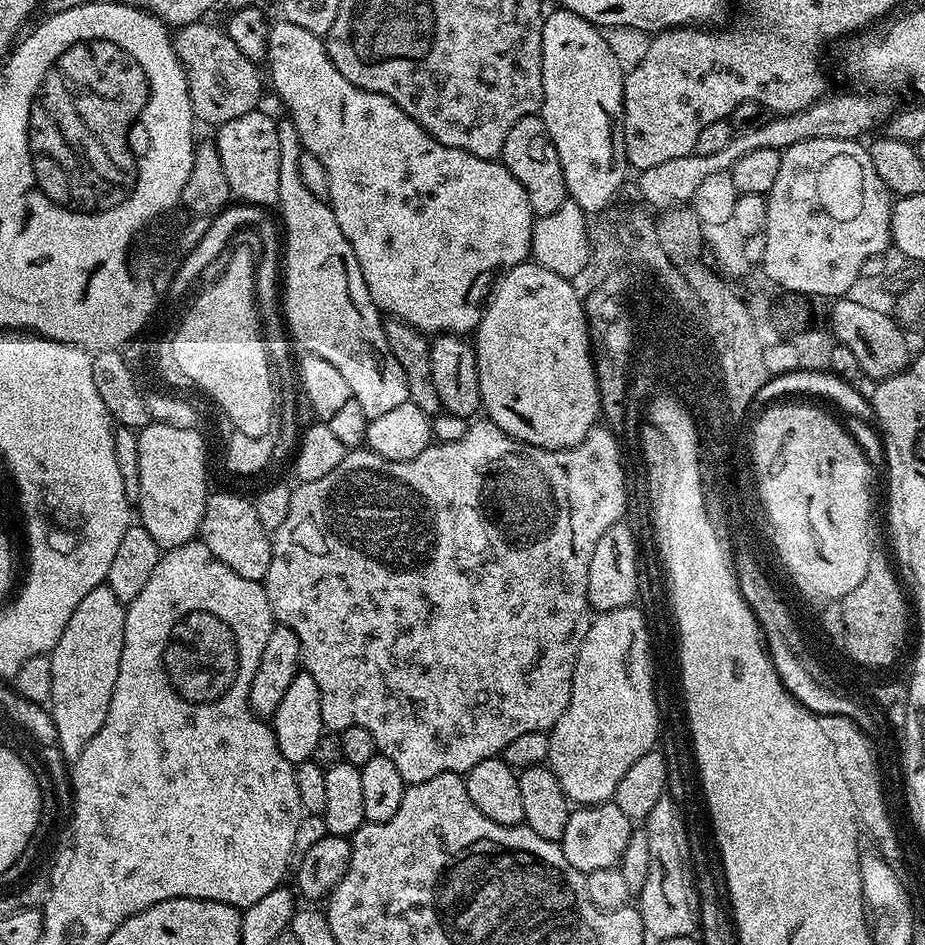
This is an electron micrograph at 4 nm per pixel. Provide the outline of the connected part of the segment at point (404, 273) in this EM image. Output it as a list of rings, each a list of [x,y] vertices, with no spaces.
[[[283,18],[277,19],[268,29],[268,58],[266,67],[270,77],[270,88],[280,95],[282,103],[288,107],[287,119],[294,122],[300,135],[303,151],[314,154],[322,166],[326,166],[326,178],[330,178],[330,194],[327,201],[332,205],[334,218],[338,218],[338,227],[346,234],[346,242],[350,242],[350,250],[354,250],[354,258],[358,258],[358,266],[362,266],[362,278],[366,278],[366,286],[370,290],[370,298],[375,302],[381,313],[406,322],[425,334],[468,334],[479,324],[482,315],[480,295],[487,286],[487,276],[495,277],[501,270],[507,270],[525,263],[532,250],[532,226],[534,217],[532,207],[526,198],[526,190],[510,174],[499,159],[487,160],[478,158],[466,150],[458,150],[454,146],[446,146],[438,142],[406,110],[402,110],[390,98],[382,94],[374,94],[346,82],[342,74],[334,66],[328,56],[325,41],[319,36],[310,34],[310,30],[302,30],[302,26],[294,26],[294,22]]]

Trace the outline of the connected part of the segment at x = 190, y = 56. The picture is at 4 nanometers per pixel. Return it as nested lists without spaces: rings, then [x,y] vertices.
[[[208,23],[183,24],[175,29],[174,43],[188,79],[193,117],[219,126],[234,118],[242,118],[242,114],[257,111],[261,107],[260,95],[264,88],[266,92],[266,80],[256,69],[259,68],[257,61],[246,58],[223,27],[215,28]]]

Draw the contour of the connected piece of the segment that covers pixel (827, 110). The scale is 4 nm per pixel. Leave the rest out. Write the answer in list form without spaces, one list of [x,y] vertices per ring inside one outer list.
[[[840,94],[838,96],[827,95],[818,102],[812,104],[806,110],[801,112],[791,112],[789,116],[773,115],[770,122],[766,122],[766,126],[762,126],[759,130],[746,130],[745,132],[736,132],[730,142],[726,142],[723,150],[718,150],[715,154],[706,154],[705,156],[690,155],[682,158],[670,158],[670,162],[662,162],[658,166],[650,166],[643,169],[639,173],[640,182],[638,189],[640,199],[649,209],[652,210],[669,210],[687,205],[694,198],[694,190],[698,190],[698,186],[706,178],[710,178],[710,174],[718,174],[719,172],[727,172],[734,166],[734,162],[738,162],[738,158],[743,158],[745,154],[750,154],[750,150],[781,150],[794,146],[798,142],[806,142],[810,138],[842,138],[843,140],[859,139],[862,133],[870,131],[876,124],[883,125],[885,121],[894,112],[894,106],[882,97],[882,94],[876,94],[874,98],[867,98],[864,94]]]

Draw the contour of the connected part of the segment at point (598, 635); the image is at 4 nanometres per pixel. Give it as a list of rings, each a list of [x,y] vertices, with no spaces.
[[[636,606],[601,612],[593,619],[590,630],[586,630],[586,638],[582,638],[582,646],[578,650],[578,658],[574,662],[570,706],[566,706],[566,714],[562,714],[562,718],[558,718],[558,722],[548,732],[550,750],[546,761],[546,766],[552,771],[554,778],[558,778],[558,786],[562,786],[562,790],[568,795],[569,801],[573,805],[609,803],[615,797],[618,782],[622,782],[626,770],[630,770],[630,766],[634,766],[634,762],[638,762],[638,758],[642,758],[642,754],[653,751],[657,747],[656,739],[660,736],[660,708],[656,705],[656,684],[652,681],[652,644],[648,641],[648,624],[644,621],[644,617],[646,617],[645,613]]]

